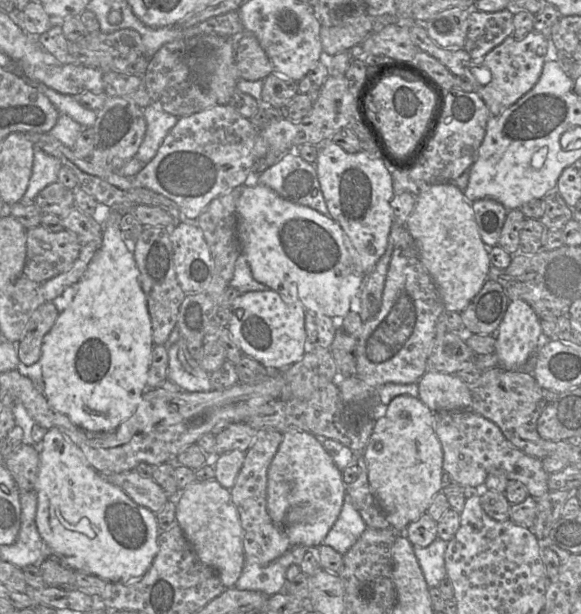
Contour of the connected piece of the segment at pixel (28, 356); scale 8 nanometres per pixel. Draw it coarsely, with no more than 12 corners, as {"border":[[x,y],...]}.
{"border":[[46,301],[32,314],[17,345],[27,366],[39,362],[44,336],[59,313]]}

